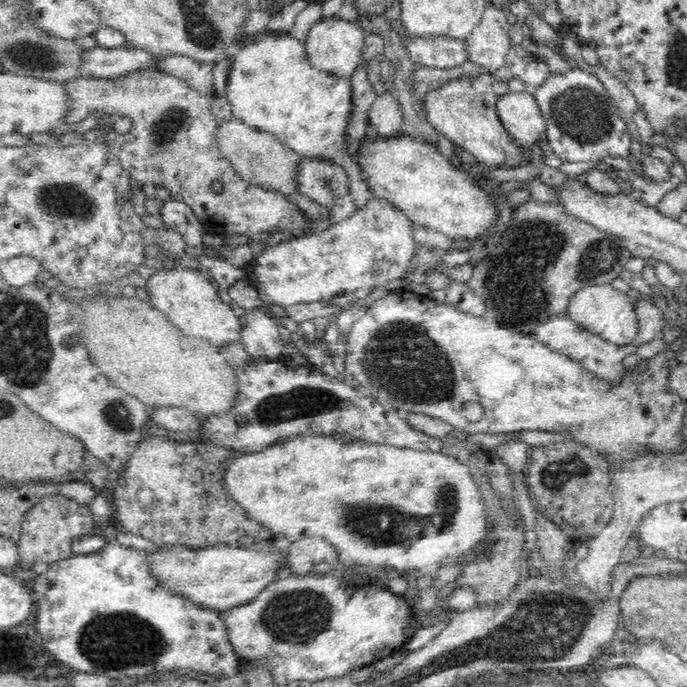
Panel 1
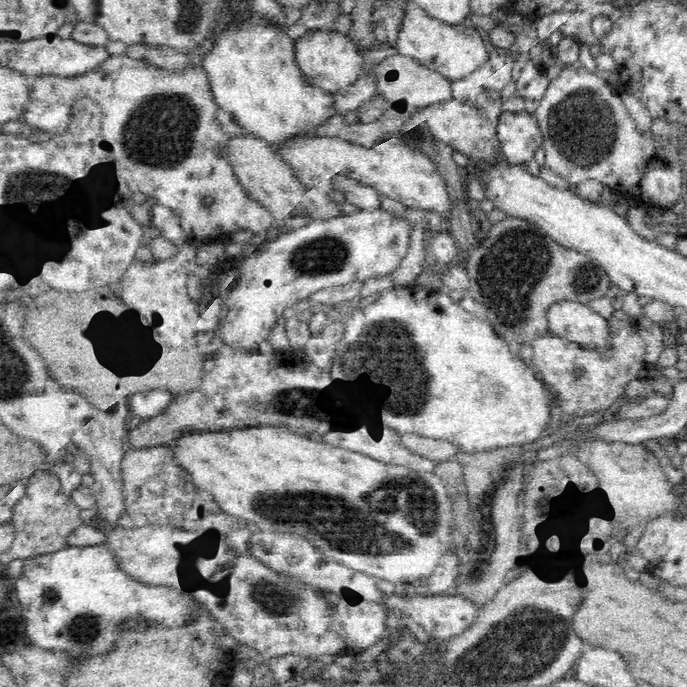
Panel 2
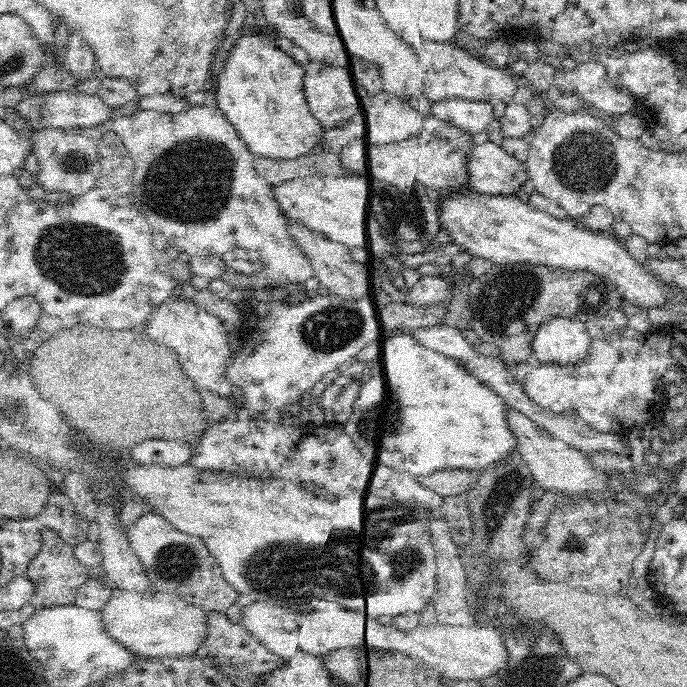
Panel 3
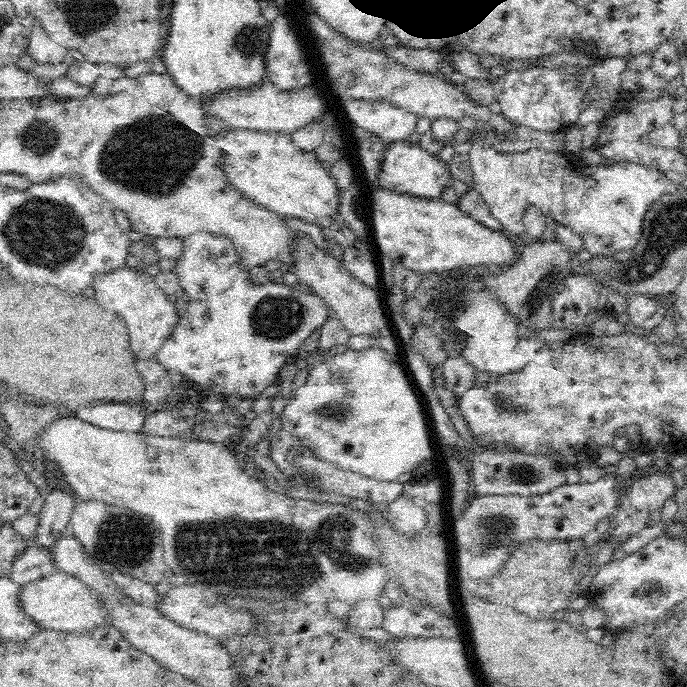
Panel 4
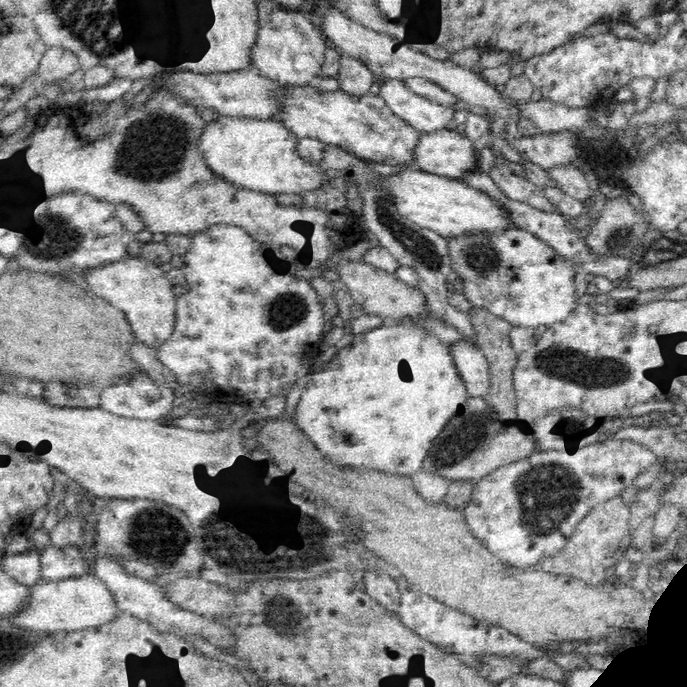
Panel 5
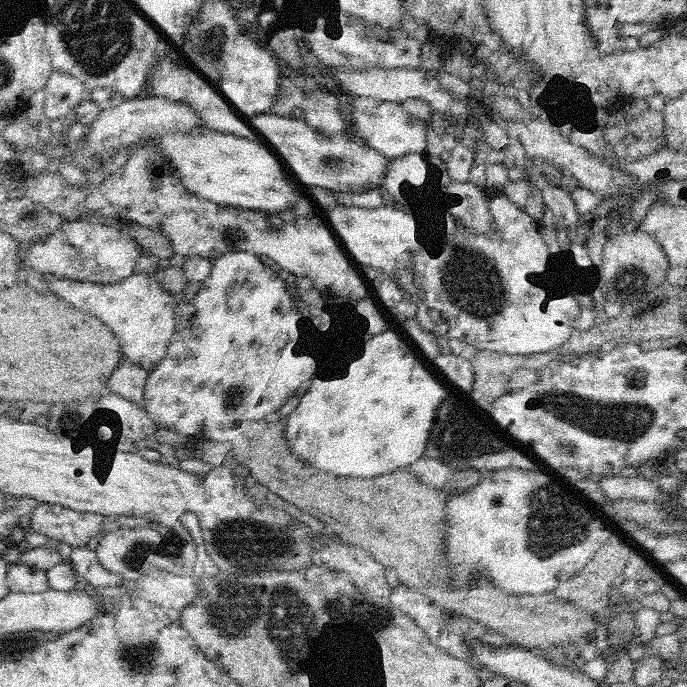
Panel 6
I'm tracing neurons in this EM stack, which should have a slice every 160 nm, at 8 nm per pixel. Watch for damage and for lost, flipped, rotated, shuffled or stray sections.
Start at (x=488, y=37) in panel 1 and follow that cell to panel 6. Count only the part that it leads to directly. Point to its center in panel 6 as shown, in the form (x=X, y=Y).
(x=387, y=126)

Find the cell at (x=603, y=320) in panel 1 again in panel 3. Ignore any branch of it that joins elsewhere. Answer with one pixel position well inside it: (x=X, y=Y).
(x=564, y=342)

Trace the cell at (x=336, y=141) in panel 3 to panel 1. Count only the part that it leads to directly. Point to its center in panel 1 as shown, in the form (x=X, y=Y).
(x=432, y=52)

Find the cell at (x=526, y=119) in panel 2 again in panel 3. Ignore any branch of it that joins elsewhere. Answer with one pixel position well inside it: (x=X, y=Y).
(x=492, y=172)

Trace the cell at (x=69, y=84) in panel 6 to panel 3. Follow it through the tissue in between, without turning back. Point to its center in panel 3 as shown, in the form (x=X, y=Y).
(x=80, y=58)

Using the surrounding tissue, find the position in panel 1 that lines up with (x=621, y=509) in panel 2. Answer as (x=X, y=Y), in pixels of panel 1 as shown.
(x=628, y=494)

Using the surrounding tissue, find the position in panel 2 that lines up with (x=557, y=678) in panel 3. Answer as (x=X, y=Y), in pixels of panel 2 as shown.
(x=546, y=643)

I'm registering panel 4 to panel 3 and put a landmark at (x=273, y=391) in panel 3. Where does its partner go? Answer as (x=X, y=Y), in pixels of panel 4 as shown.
(x=229, y=373)

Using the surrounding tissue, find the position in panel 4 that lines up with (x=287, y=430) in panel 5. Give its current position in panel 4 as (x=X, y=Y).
(x=257, y=437)

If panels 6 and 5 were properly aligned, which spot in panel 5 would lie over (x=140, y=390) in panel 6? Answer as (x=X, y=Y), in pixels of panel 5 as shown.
(x=144, y=357)

